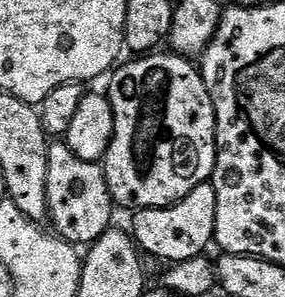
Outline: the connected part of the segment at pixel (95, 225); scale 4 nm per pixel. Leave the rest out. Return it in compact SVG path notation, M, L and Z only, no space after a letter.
M65 143L52 144L47 153L47 162L47 193L51 196L53 217L59 220L58 236L76 247L92 246L112 228L111 216L117 212L104 166L93 161L77 159L77 155L73 155L73 151Z

